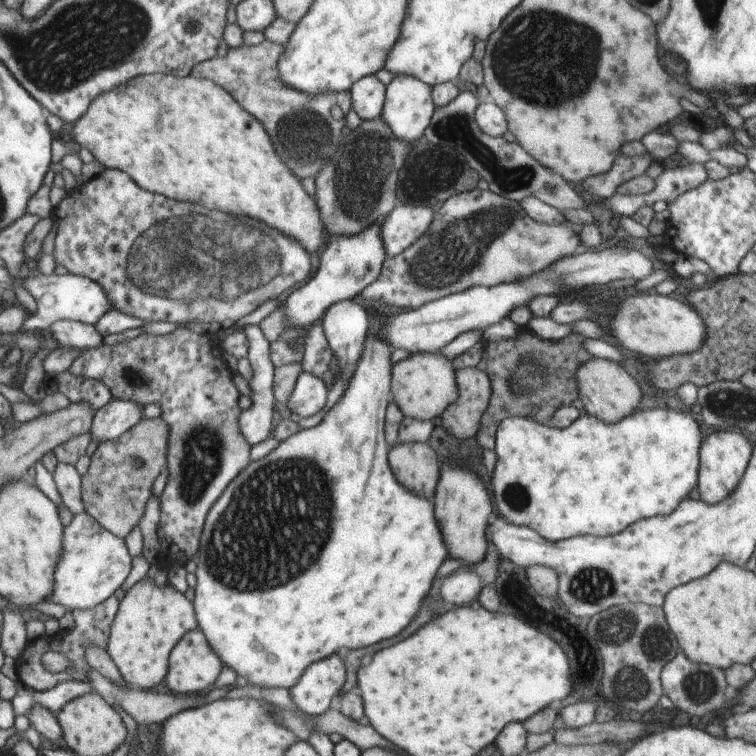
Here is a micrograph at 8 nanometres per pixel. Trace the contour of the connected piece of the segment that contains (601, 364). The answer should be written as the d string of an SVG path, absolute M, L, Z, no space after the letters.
M594 357L583 365L580 364L576 372L579 395L588 415L596 417L606 424L619 423L624 417L636 412L642 400L640 386L622 365Z

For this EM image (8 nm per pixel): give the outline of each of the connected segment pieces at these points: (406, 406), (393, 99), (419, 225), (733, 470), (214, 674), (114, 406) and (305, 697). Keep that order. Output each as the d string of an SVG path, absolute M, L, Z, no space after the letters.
M414 353L409 358L393 364L391 368L391 393L404 417L430 421L440 416L459 397L455 369L451 361L437 353Z
M407 74L393 76L385 90L381 117L399 139L405 140L408 144L413 144L423 138L424 129L430 124L436 109L431 92L432 87L415 76Z
M396 203L392 212L382 220L381 235L388 257L395 257L412 246L428 229L435 211L428 205L406 205Z
M716 429L712 434L705 436L699 448L697 488L700 499L714 506L728 498L747 470L752 449L753 445L748 441L748 437L740 430Z
M200 628L192 629L174 648L170 656L170 668L167 671L165 685L171 693L177 695L198 695L208 692L224 668L219 656L209 647L209 642Z
M112 398L107 406L95 412L90 430L92 438L99 442L118 438L141 421L143 408L143 404L134 399Z
M330 655L306 667L298 682L288 690L294 704L306 715L320 716L332 708L337 698L342 694L347 672L345 662L339 655Z

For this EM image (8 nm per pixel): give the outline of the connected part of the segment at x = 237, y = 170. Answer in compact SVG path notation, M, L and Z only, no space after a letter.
M160 73L140 76L136 84L116 88L116 92L92 100L87 114L75 122L71 135L106 169L128 173L136 184L150 192L177 201L202 204L210 210L256 218L300 243L309 255L316 251L322 253L330 238L316 196L306 193L301 178L281 159L264 125L246 112L227 90L210 79Z

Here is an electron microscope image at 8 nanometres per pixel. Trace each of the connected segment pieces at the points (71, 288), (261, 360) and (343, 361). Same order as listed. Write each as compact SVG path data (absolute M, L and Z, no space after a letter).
M34 269L27 270L28 275L20 283L34 297L37 311L29 317L22 326L21 332L39 328L49 328L58 320L78 320L95 325L106 312L114 309L113 302L109 299L105 288L88 277L68 273L66 275L43 275Z
M248 325L244 331L249 340L249 353L247 359L250 361L253 373L249 382L250 385L250 405L238 417L238 428L244 436L244 440L253 447L258 443L264 442L273 432L272 420L276 414L276 399L273 393L273 376L276 367L271 361L271 348L270 343L265 337L265 334L256 325Z
M358 299L334 303L333 306L323 314L320 323L330 350L333 352L333 360L337 361L337 366L340 367L340 373L337 374L337 379L329 382L329 393L323 409L319 410L311 417L301 417L300 421L297 422L299 423L301 430L315 427L325 417L327 411L329 411L340 400L340 398L342 398L343 392L347 389L348 383L350 382L358 361L360 360L365 343L365 336L367 335L367 330L371 324L370 320L370 314L364 309L364 305L360 306L360 304L358 304Z

